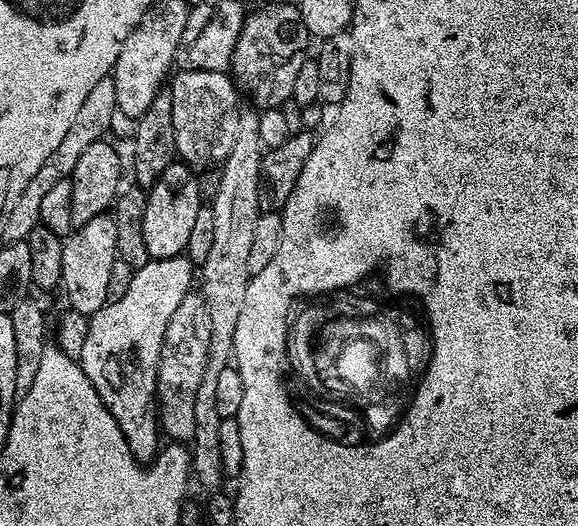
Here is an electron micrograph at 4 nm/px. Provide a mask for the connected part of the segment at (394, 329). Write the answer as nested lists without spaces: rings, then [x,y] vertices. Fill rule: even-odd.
[[[374,266],[374,267],[373,267],[373,268],[368,268],[368,274],[366,274],[366,278],[365,278],[365,279],[364,279],[364,281],[363,281],[363,283],[364,283],[364,285],[363,285],[363,288],[364,288],[364,287],[365,287],[365,288],[364,288],[364,296],[352,296],[352,297],[350,297],[350,298],[349,298],[349,300],[340,300],[340,301],[338,301],[338,302],[337,302],[337,304],[336,304],[336,308],[337,308],[337,310],[338,310],[338,311],[340,311],[340,312],[341,312],[341,314],[342,314],[342,315],[344,315],[344,316],[380,316],[380,317],[378,317],[378,318],[377,318],[377,320],[368,320],[368,321],[366,321],[366,322],[365,322],[365,324],[356,324],[356,325],[354,325],[354,326],[353,326],[353,328],[352,328],[352,329],[350,329],[350,330],[349,330],[349,332],[348,332],[348,340],[349,340],[349,344],[348,344],[348,345],[346,345],[346,346],[345,346],[345,348],[344,348],[344,349],[342,349],[342,350],[341,350],[341,352],[340,352],[340,348],[339,348],[339,344],[340,344],[340,320],[339,320],[339,318],[338,318],[338,317],[336,317],[336,308],[335,308],[335,306],[334,306],[334,305],[332,305],[332,299],[333,299],[333,297],[332,297],[332,296],[331,296],[331,295],[328,295],[328,294],[324,294],[324,295],[320,295],[320,294],[316,294],[316,295],[312,295],[312,294],[308,294],[308,295],[305,295],[305,296],[304,296],[304,297],[303,297],[303,299],[301,299],[301,300],[300,300],[300,301],[299,301],[299,302],[297,302],[297,303],[295,303],[295,304],[293,304],[293,305],[292,305],[292,310],[291,310],[291,312],[289,312],[289,314],[288,314],[288,339],[287,339],[287,341],[286,341],[286,343],[285,343],[285,345],[284,345],[284,355],[285,355],[285,357],[286,357],[286,375],[285,375],[285,376],[284,376],[284,386],[285,386],[285,388],[287,388],[287,389],[288,389],[288,394],[289,394],[289,396],[291,396],[291,398],[292,398],[292,403],[293,403],[293,404],[295,404],[295,405],[297,405],[297,406],[300,406],[300,405],[303,405],[303,408],[302,408],[302,414],[303,414],[303,416],[304,416],[304,417],[305,417],[305,418],[306,418],[306,422],[307,422],[307,423],[308,423],[308,424],[312,424],[312,425],[314,425],[314,427],[315,427],[315,428],[318,428],[318,429],[323,429],[323,433],[324,433],[324,436],[325,436],[325,437],[326,437],[326,438],[330,438],[330,442],[334,442],[334,443],[335,443],[335,444],[338,444],[338,443],[341,443],[341,440],[342,440],[342,438],[343,438],[343,440],[342,440],[342,443],[343,443],[343,444],[344,444],[344,445],[345,445],[345,446],[347,446],[347,447],[348,447],[348,448],[361,448],[361,447],[362,447],[362,446],[374,446],[374,445],[375,445],[375,444],[384,444],[384,440],[388,440],[388,436],[392,436],[392,432],[396,432],[396,428],[397,428],[397,426],[398,426],[398,422],[402,422],[402,421],[404,421],[404,419],[405,419],[405,418],[406,418],[406,414],[407,414],[407,412],[412,412],[412,408],[416,408],[416,396],[420,396],[420,388],[424,388],[424,380],[428,380],[428,372],[432,372],[432,360],[436,360],[436,328],[432,328],[432,312],[428,312],[428,308],[427,308],[427,307],[426,307],[426,306],[425,306],[425,304],[424,304],[424,303],[423,303],[423,302],[421,302],[421,300],[420,300],[420,292],[411,292],[411,294],[410,294],[410,296],[411,296],[411,299],[412,299],[412,301],[411,301],[411,303],[412,303],[412,308],[411,308],[411,306],[410,306],[410,305],[408,305],[408,304],[400,304],[400,300],[402,300],[402,294],[401,294],[401,293],[400,293],[400,291],[398,291],[398,290],[397,290],[397,288],[391,288],[391,286],[390,286],[390,285],[388,285],[388,268],[387,268],[387,266]],[[308,316],[312,316],[312,320],[313,320],[313,322],[314,322],[314,323],[316,323],[316,324],[320,324],[320,323],[322,323],[322,322],[323,322],[323,320],[325,320],[325,324],[324,324],[324,325],[322,325],[322,326],[321,326],[321,328],[320,328],[320,332],[321,332],[321,336],[320,336],[320,340],[321,340],[321,341],[320,341],[320,340],[319,340],[319,338],[318,338],[318,337],[316,337],[316,336],[312,336],[312,337],[310,337],[310,338],[309,338],[309,340],[308,340]],[[307,368],[308,368],[308,376],[309,376],[309,378],[310,378],[310,379],[312,379],[312,380],[316,380],[316,379],[320,379],[320,384],[321,384],[321,386],[322,386],[322,387],[324,387],[324,388],[328,388],[328,412],[329,412],[329,414],[330,414],[330,415],[332,415],[332,416],[340,416],[340,415],[342,415],[342,414],[343,414],[343,412],[345,412],[345,416],[344,416],[344,417],[342,417],[342,418],[341,418],[341,420],[328,420],[328,421],[326,421],[326,422],[325,422],[325,424],[324,424],[324,420],[323,420],[323,418],[322,418],[322,417],[320,417],[320,416],[316,416],[316,408],[320,408],[320,407],[322,407],[322,406],[323,406],[323,404],[324,404],[324,400],[323,400],[323,398],[322,398],[322,397],[320,397],[320,396],[308,396],[308,397],[306,397],[306,398],[305,398],[305,400],[304,400],[304,371],[306,371],[306,370],[307,370]]]

